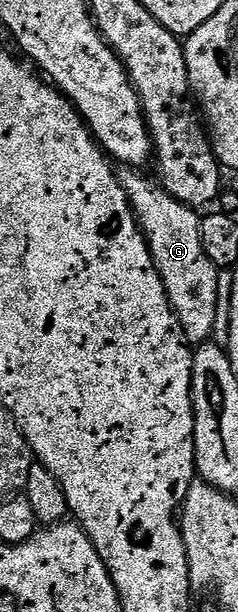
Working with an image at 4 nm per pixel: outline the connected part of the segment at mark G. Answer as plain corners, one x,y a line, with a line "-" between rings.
120,165
119,182
129,196
129,204
135,213
143,235
147,237
153,264
165,284
165,292
175,309
177,320
186,332
188,341
202,344
214,334
215,321
219,318
219,267
205,256
201,244
201,214
194,206
181,204
154,177
142,169

